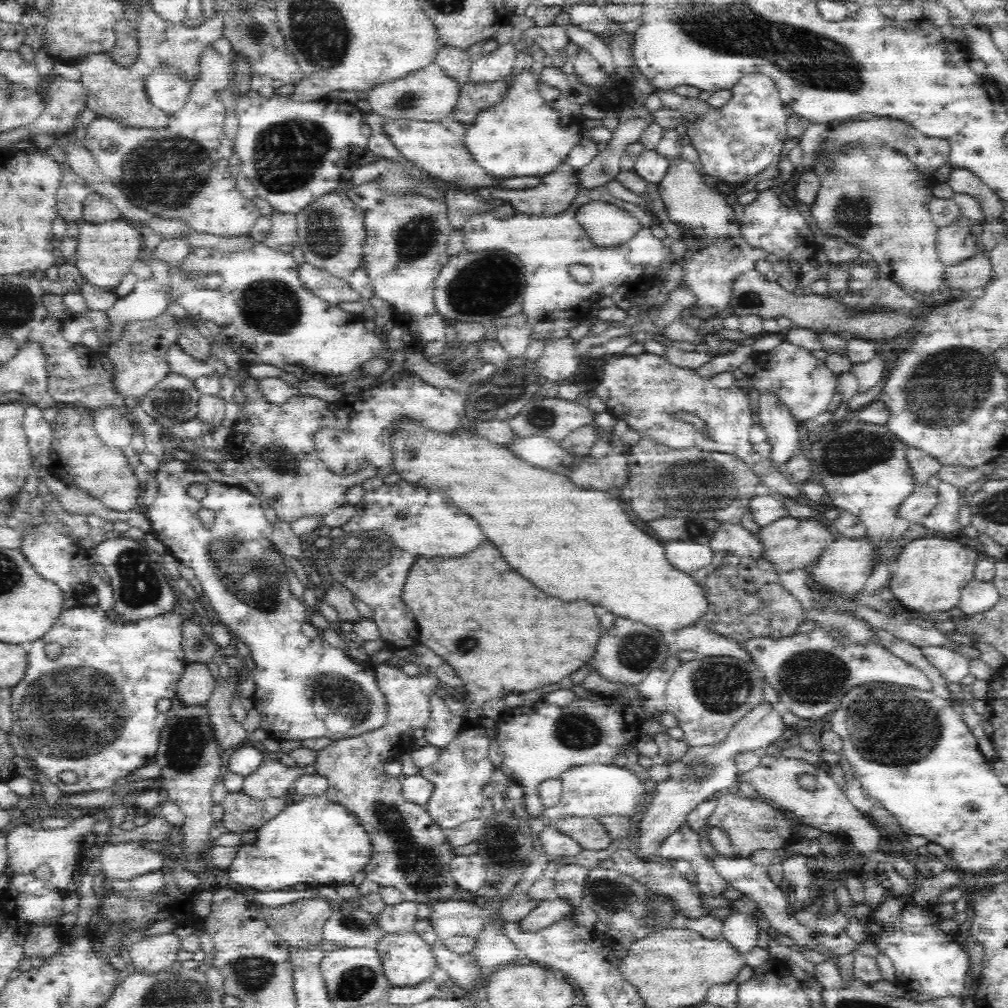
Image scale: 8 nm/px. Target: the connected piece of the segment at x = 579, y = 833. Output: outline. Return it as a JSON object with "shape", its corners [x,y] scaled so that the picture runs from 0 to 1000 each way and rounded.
{"shape":[[[562,812],[556,815],[550,815],[550,819],[558,823],[562,829],[569,831],[581,843],[599,843],[609,835],[609,831],[603,827],[601,819],[595,813]]]}

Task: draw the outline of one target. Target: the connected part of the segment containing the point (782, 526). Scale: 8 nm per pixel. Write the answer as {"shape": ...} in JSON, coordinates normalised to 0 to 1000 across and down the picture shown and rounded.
{"shape":[[[776,514],[776,516],[770,516],[768,520],[756,524],[752,534],[754,534],[754,542],[756,542],[756,550],[754,550],[752,558],[762,562],[760,563],[762,567],[780,569],[780,567],[788,567],[794,563],[796,565],[806,563],[806,560],[815,552],[815,548],[825,540],[829,530],[823,524],[817,524],[810,516]]]}

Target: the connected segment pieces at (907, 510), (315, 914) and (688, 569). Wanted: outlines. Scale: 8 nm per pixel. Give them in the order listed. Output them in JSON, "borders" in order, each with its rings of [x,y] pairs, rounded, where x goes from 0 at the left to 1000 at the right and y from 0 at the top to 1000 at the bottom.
{"borders":[[[[919,482],[907,484],[889,504],[889,514],[895,514],[903,520],[913,520],[917,512],[921,512],[927,506],[929,500],[929,486]]],[[[296,893],[280,901],[258,899],[258,911],[264,913],[284,935],[292,938],[313,937],[321,933],[321,915],[327,911],[329,901],[325,893]]],[[[665,538],[659,540],[659,550],[661,558],[679,569],[688,569],[700,562],[706,560],[706,546],[702,542],[690,540],[690,538]]]]}

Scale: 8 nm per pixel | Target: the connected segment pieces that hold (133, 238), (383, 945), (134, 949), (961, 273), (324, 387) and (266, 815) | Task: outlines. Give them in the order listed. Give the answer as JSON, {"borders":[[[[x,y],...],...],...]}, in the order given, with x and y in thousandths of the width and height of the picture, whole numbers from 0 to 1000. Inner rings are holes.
{"borders":[[[[123,216],[103,220],[103,222],[83,220],[79,238],[77,238],[77,246],[75,246],[75,264],[81,270],[85,282],[91,282],[95,286],[109,290],[109,286],[117,284],[121,280],[121,276],[129,270],[129,266],[133,264],[133,260],[137,258],[141,248],[143,248],[143,238],[141,238],[137,226]]],[[[411,923],[381,927],[373,937],[373,944],[387,980],[411,978],[435,960],[427,935],[419,933]]],[[[175,923],[143,931],[137,937],[129,938],[135,962],[145,962],[145,964],[171,962],[171,956],[175,954],[175,946],[179,942],[181,942],[181,933]]],[[[976,246],[962,258],[938,268],[938,282],[942,288],[962,290],[966,286],[978,286],[984,278],[984,258],[976,252]]],[[[254,361],[250,365],[246,365],[246,371],[252,375],[252,377],[260,377],[260,375],[278,375],[282,377],[284,381],[296,385],[302,393],[310,393],[310,395],[317,395],[325,401],[335,401],[335,399],[341,399],[341,391],[337,387],[333,387],[331,383],[327,385],[323,379],[315,379],[315,377],[304,377],[304,379],[296,379],[292,373],[280,369],[278,365],[274,363],[268,363],[268,361]]],[[[230,786],[220,796],[222,812],[220,817],[226,821],[226,825],[242,827],[248,823],[258,823],[260,817],[270,813],[276,806],[282,804],[286,798],[286,792],[264,792],[264,794],[250,794],[242,786]]]]}

